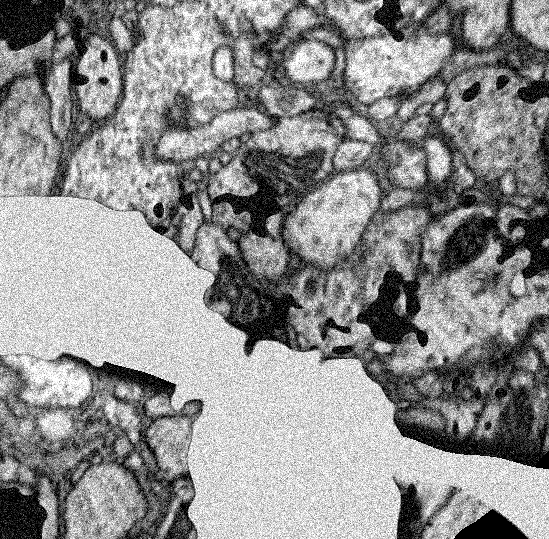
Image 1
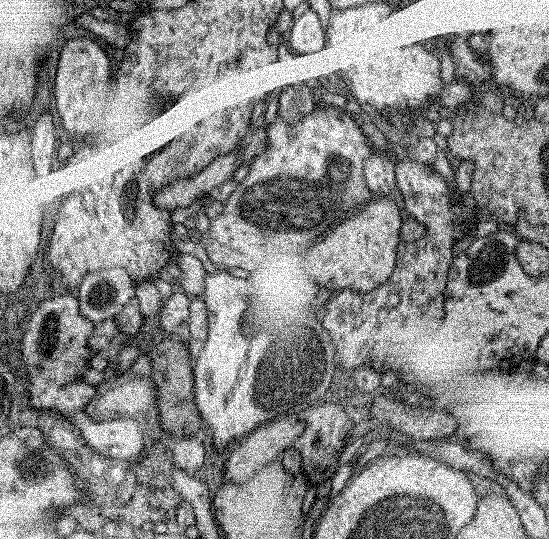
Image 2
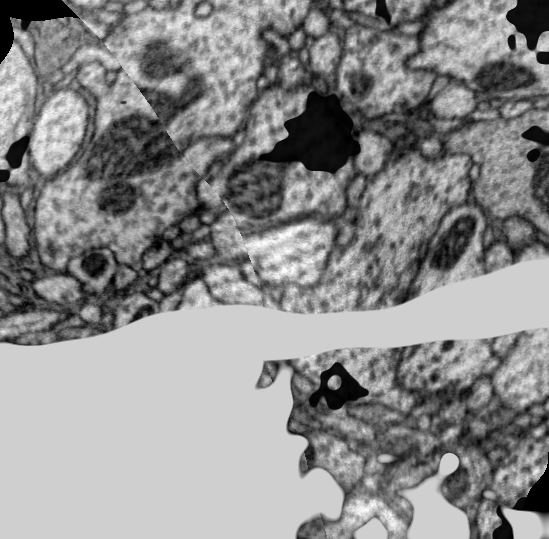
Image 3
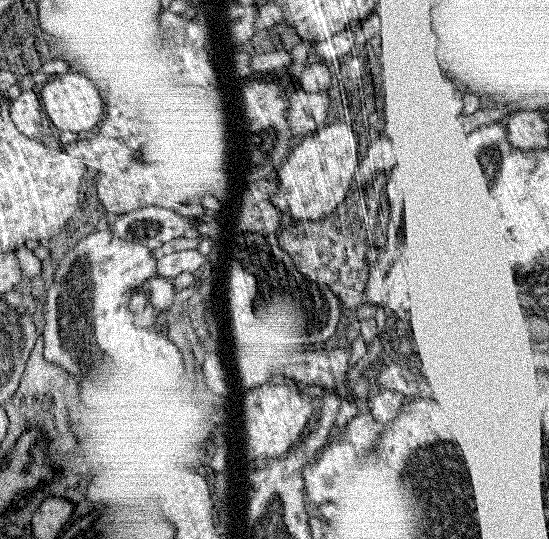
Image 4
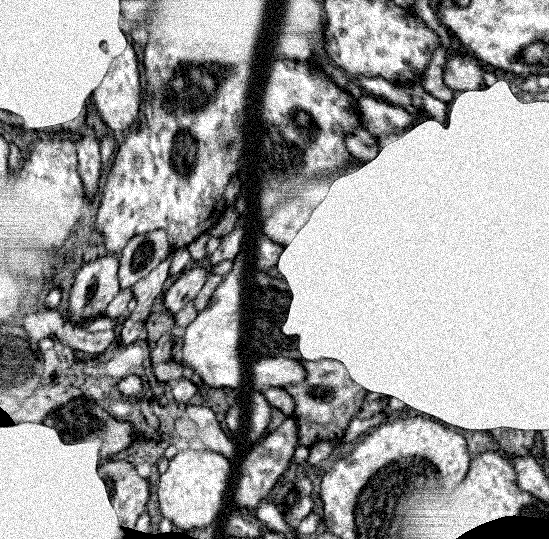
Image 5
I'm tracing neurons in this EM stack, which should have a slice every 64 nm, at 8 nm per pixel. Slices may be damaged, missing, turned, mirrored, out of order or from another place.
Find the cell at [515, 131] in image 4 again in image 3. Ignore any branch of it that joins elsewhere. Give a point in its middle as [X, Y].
[499, 260]

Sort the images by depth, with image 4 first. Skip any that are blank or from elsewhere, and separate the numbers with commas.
4, 1, 2, 5, 3

